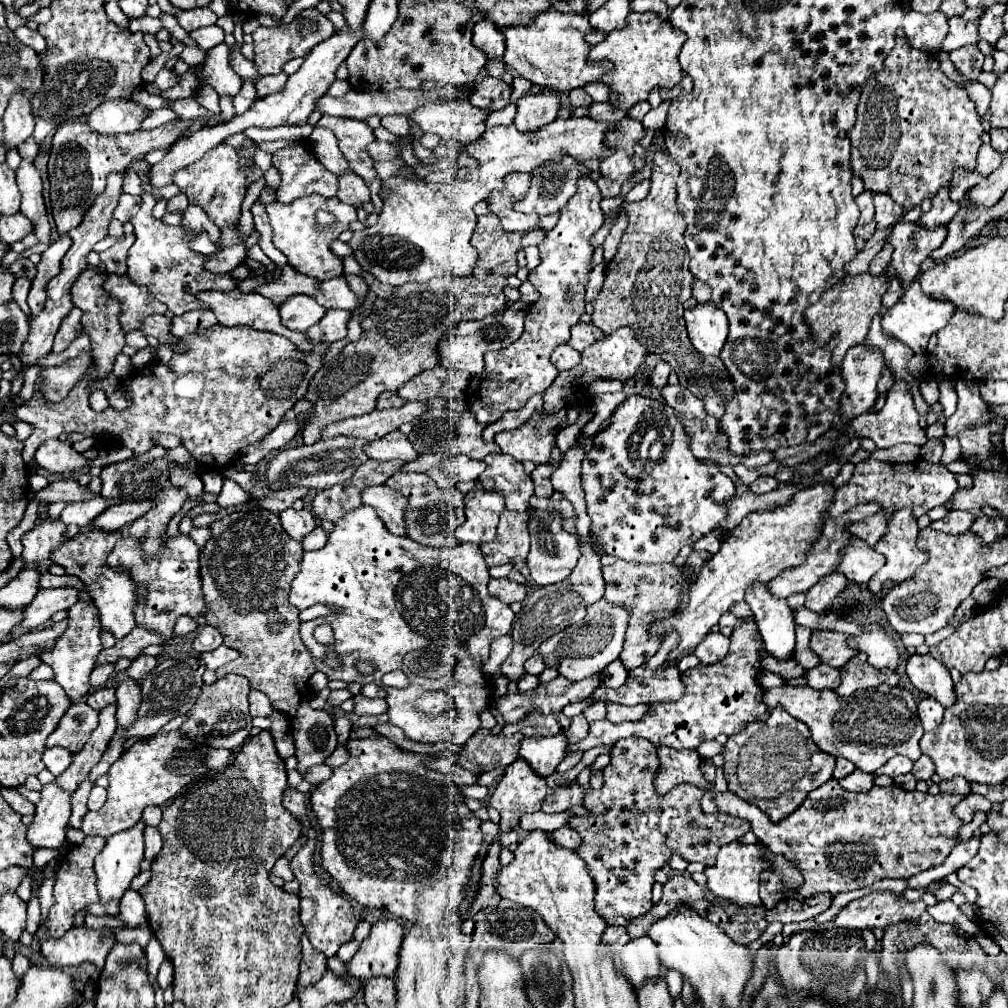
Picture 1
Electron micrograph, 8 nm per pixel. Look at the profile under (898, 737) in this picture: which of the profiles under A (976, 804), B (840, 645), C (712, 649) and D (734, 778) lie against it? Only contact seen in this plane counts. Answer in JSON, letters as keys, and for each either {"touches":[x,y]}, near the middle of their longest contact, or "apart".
{"A":"apart","B":"apart","C":"apart","D":{"touches":[808,728]}}

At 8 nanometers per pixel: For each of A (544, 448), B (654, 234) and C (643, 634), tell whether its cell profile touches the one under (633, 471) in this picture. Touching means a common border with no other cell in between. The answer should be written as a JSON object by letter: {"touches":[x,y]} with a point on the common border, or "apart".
{"A":"apart","B":{"touches":[699,397]},"C":{"touches":[645,563]}}

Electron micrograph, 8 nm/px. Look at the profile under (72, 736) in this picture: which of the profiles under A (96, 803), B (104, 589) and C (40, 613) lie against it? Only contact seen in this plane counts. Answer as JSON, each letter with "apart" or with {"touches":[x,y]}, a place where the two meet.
{"A":"apart","B":"apart","C":"apart"}

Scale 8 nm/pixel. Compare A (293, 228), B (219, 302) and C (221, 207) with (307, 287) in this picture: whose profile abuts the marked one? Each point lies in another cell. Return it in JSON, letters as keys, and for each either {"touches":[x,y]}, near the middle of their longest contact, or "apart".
{"A":{"touches":[301,272]},"B":{"touches":[266,297]},"C":"apart"}

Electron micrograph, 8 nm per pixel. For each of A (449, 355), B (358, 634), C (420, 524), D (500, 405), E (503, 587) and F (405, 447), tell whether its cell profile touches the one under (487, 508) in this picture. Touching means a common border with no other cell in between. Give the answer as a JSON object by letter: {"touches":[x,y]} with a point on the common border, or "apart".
{"A":"apart","B":{"touches":[470,542]},"C":{"touches":[462,523]},"D":"apart","E":"apart","F":"apart"}

